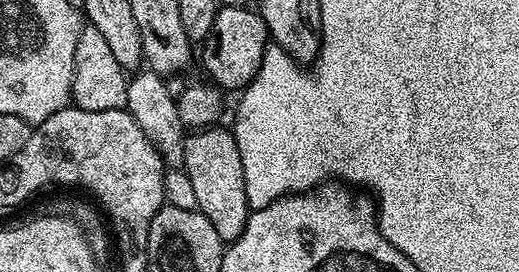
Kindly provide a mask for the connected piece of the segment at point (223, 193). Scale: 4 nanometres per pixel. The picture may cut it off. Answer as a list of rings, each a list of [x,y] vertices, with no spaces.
[[[216,124],[205,130],[188,133],[183,139],[182,171],[193,184],[198,210],[213,224],[224,244],[235,242],[245,232],[249,207],[245,196],[245,172],[241,152],[230,129],[222,130]]]

